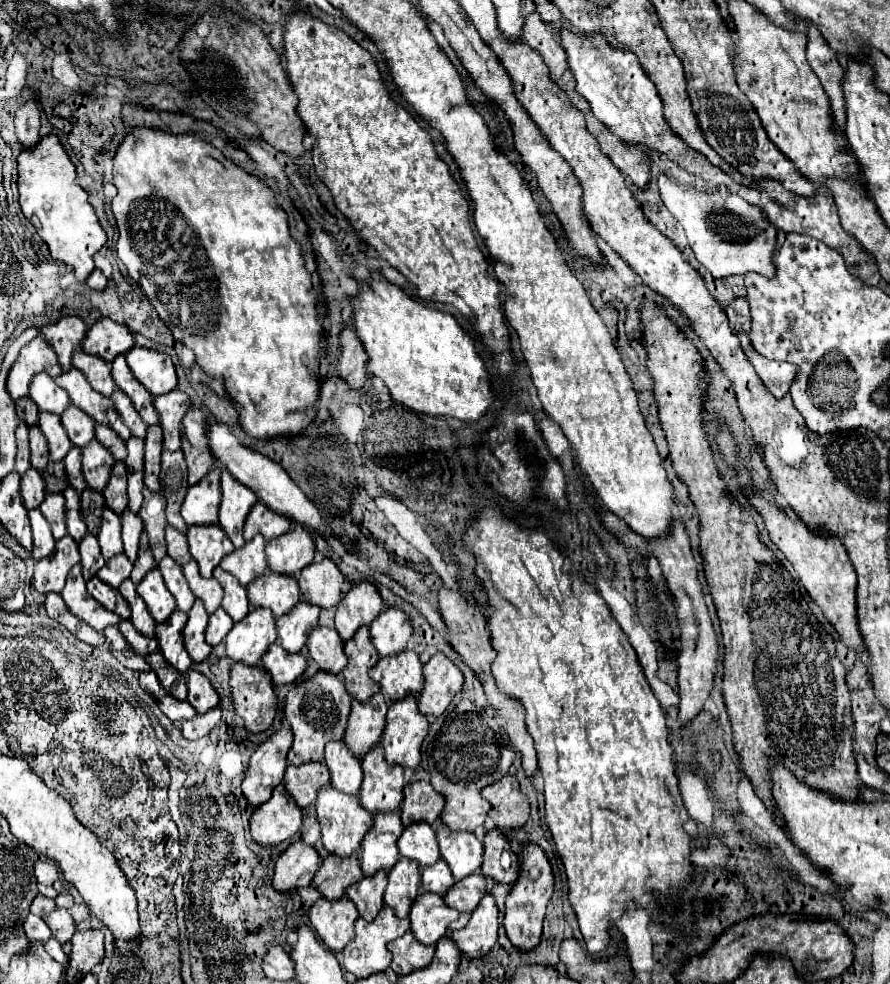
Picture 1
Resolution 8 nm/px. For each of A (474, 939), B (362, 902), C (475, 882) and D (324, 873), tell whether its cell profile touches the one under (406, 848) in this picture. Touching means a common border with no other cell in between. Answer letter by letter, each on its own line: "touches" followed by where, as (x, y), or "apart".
A: apart
B: apart
C: apart
D: apart

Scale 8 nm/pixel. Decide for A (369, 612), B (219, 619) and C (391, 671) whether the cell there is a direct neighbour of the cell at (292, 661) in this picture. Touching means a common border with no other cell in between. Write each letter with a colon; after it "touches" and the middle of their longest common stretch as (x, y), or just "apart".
A: apart
B: apart
C: apart

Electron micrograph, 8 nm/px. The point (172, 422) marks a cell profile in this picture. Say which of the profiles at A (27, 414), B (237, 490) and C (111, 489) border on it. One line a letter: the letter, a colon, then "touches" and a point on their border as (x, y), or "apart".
A: apart
B: apart
C: apart

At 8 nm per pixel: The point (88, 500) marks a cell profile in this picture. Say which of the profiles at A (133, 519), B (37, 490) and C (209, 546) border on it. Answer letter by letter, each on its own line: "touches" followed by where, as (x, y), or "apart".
A: apart
B: apart
C: apart

